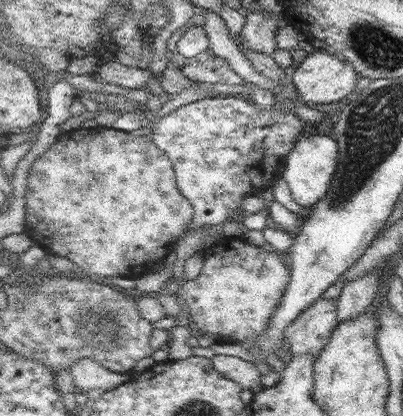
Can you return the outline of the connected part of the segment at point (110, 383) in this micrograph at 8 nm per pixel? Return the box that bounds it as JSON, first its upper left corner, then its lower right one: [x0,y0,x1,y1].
[70,357,136,393]

